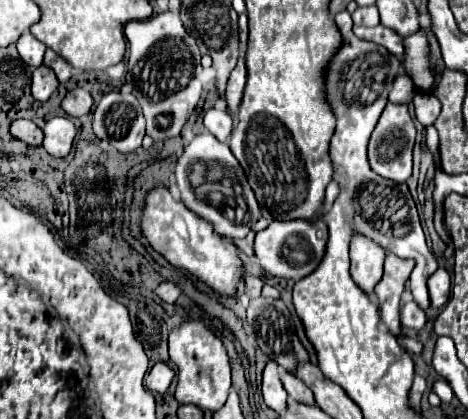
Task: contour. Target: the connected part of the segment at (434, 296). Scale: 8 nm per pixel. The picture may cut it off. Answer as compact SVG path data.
M437 268L433 276L429 276L429 298L431 308L441 308L449 298L449 274L445 268Z

